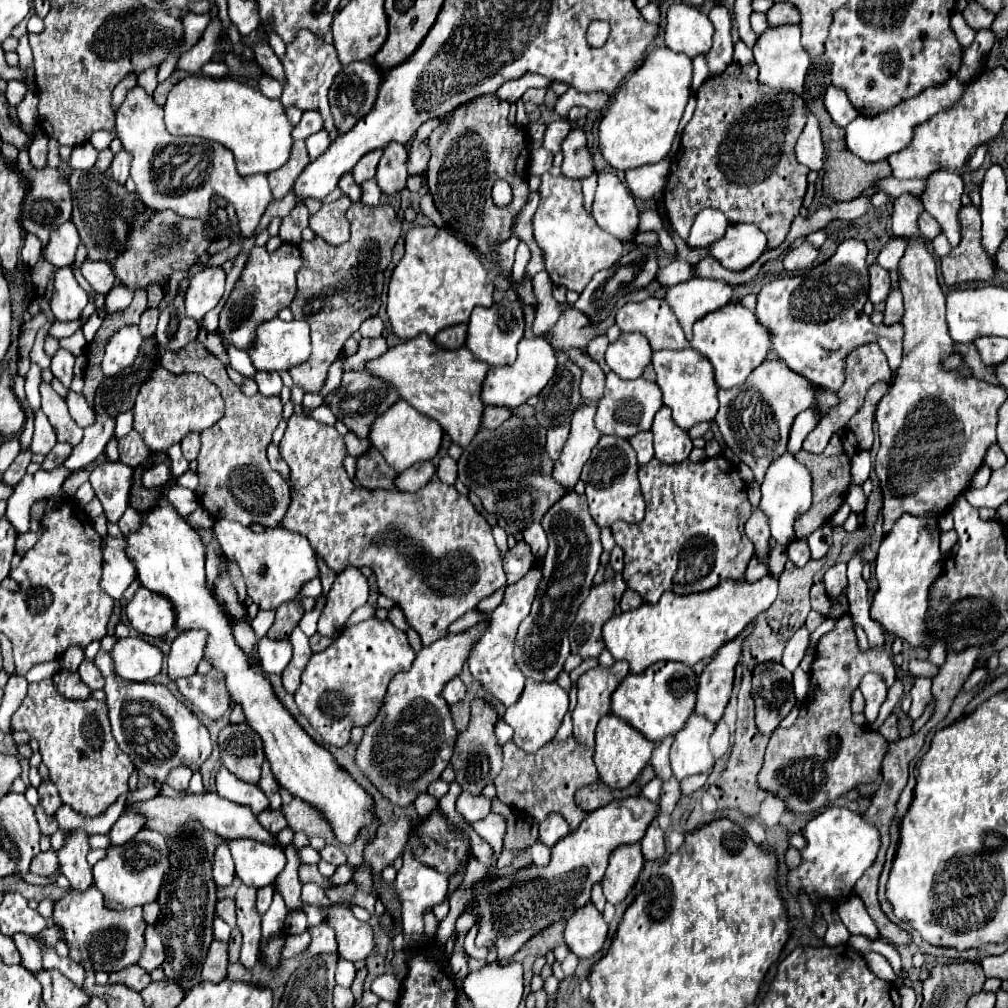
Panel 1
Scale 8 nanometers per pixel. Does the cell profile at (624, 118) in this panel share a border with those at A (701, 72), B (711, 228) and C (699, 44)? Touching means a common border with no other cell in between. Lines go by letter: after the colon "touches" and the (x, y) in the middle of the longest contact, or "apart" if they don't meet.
A: touches (692, 73)
B: apart
C: touches (679, 52)

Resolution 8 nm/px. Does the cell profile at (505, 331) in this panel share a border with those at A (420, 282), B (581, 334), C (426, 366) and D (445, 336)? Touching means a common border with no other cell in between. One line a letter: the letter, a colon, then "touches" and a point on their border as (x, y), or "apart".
A: touches (481, 306)
B: apart
C: touches (477, 357)
D: touches (466, 334)

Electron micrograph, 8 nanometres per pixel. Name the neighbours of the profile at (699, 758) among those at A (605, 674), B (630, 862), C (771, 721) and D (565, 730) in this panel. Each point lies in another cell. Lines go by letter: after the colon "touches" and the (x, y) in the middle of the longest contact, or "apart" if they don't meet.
A: apart
B: apart
C: apart
D: apart

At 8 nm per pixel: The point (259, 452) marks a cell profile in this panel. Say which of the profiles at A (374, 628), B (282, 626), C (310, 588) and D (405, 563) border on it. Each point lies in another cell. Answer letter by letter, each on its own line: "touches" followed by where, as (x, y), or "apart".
A: apart
B: apart
C: apart
D: touches (288, 507)

